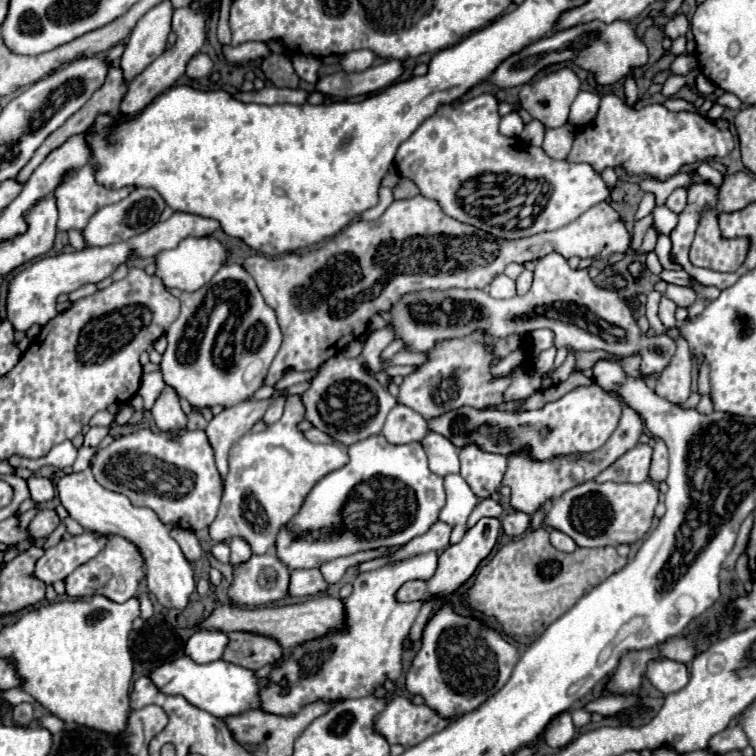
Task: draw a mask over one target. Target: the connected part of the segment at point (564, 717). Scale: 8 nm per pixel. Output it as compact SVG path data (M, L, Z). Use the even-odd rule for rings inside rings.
M564 712L564 714L556 716L556 718L550 722L550 726L548 726L546 732L544 732L544 740L546 740L552 748L564 748L564 740L568 738L568 742L572 742L572 740L574 740L574 734L576 734L576 728L574 728L574 724L572 724L572 718L570 718L568 712ZM560 724L568 724L566 732L564 732L564 726L560 726Z

